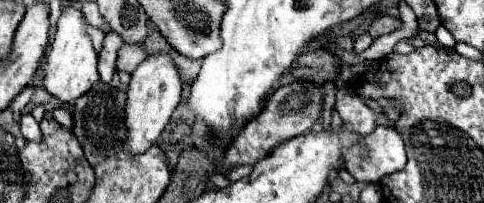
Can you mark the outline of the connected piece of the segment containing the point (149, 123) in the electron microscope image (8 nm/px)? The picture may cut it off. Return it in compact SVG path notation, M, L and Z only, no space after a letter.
M169 53L149 55L137 69L131 73L131 81L127 87L127 151L143 153L151 143L155 143L171 119L171 113L181 101L181 79L173 65Z

